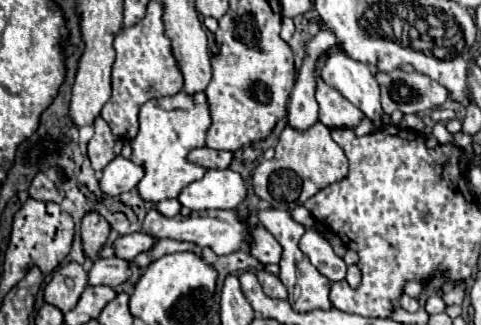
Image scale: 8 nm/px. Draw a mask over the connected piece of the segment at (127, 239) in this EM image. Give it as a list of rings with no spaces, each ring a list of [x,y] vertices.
[[[135,232],[135,234],[127,234],[127,236],[119,236],[111,248],[115,252],[115,256],[123,258],[123,260],[131,260],[137,254],[149,250],[155,244],[155,238],[143,234],[143,232]]]

